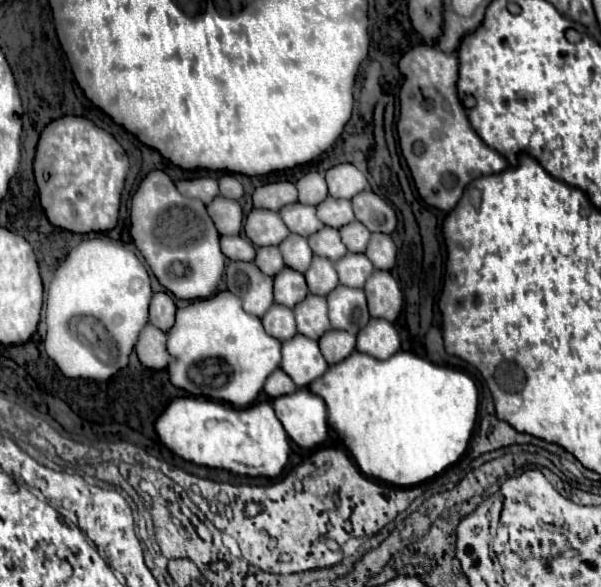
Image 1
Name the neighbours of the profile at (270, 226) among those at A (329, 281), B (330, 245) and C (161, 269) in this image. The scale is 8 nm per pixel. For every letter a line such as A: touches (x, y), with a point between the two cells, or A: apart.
A: apart
B: apart
C: apart

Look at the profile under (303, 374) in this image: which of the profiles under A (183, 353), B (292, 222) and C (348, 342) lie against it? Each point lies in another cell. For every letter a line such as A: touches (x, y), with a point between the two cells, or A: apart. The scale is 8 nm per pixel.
A: touches (280, 353)
B: apart
C: touches (321, 353)

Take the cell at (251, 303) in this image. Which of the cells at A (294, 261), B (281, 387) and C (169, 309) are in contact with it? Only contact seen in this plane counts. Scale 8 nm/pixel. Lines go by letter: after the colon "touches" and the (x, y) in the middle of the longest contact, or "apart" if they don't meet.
A: apart
B: apart
C: apart

